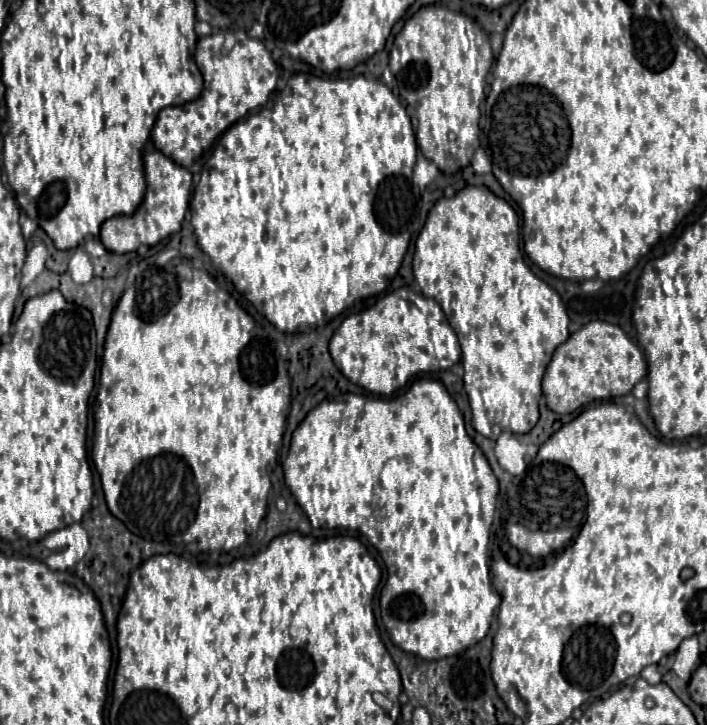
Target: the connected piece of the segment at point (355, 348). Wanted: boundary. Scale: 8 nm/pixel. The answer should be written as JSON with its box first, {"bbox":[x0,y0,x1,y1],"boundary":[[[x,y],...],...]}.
{"bbox":[330,287,462,397],"boundary":[[[400,287],[374,307],[344,319],[330,339],[330,355],[354,385],[374,395],[390,397],[418,373],[438,373],[460,363],[462,351],[440,305],[408,287]]]}

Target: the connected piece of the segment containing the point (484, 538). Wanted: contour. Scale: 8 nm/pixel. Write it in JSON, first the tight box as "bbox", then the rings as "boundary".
{"bbox":[284,379,500,661],"boundary":[[[418,379],[418,381],[414,381],[412,383],[412,387],[404,393],[404,395],[398,395],[398,397],[392,397],[392,399],[380,399],[380,397],[368,397],[368,395],[354,395],[354,393],[346,393],[346,395],[340,395],[340,397],[336,397],[336,399],[326,399],[324,403],[320,403],[320,407],[314,407],[308,415],[306,415],[306,419],[298,425],[298,429],[294,431],[294,435],[292,435],[292,445],[290,445],[290,453],[288,453],[288,457],[286,457],[286,461],[284,461],[284,481],[286,481],[286,485],[290,487],[290,491],[292,491],[292,497],[296,499],[296,503],[304,509],[304,513],[308,515],[308,519],[310,519],[310,523],[312,523],[312,527],[324,527],[324,529],[356,529],[358,533],[362,533],[362,535],[366,535],[366,539],[380,551],[380,555],[382,555],[382,559],[384,559],[384,563],[386,563],[386,571],[388,571],[388,581],[386,581],[386,585],[382,587],[382,593],[380,593],[380,609],[382,609],[382,621],[384,621],[384,625],[386,625],[386,629],[388,629],[388,633],[390,633],[390,637],[392,637],[392,641],[394,641],[394,645],[398,645],[402,651],[406,651],[406,653],[412,653],[412,655],[418,655],[418,657],[422,657],[422,659],[426,659],[426,661],[434,661],[434,659],[444,659],[444,657],[450,657],[450,655],[458,655],[460,651],[466,651],[468,647],[472,647],[472,645],[476,645],[478,641],[482,641],[484,637],[486,637],[486,633],[488,633],[488,629],[490,629],[490,621],[492,621],[492,615],[494,615],[494,609],[500,605],[500,595],[494,591],[494,587],[492,587],[492,583],[490,583],[490,575],[488,575],[488,539],[490,539],[490,525],[492,525],[492,519],[494,519],[494,507],[496,507],[496,495],[499,492],[499,484],[498,479],[494,477],[494,473],[492,473],[492,469],[490,469],[490,465],[488,465],[488,461],[486,461],[486,457],[484,457],[484,453],[478,449],[478,445],[474,445],[472,443],[472,439],[468,437],[468,433],[466,433],[466,429],[464,429],[464,417],[462,417],[462,413],[460,413],[460,409],[458,409],[458,405],[454,403],[454,399],[448,395],[448,391],[444,389],[444,385],[440,383],[440,381],[436,381],[436,379]]]}

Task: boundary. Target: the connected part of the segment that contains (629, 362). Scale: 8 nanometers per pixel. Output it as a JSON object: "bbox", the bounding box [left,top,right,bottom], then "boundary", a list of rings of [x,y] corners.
{"bbox":[542,321,648,413],"boundary":[[[592,321],[580,331],[572,333],[566,343],[562,343],[552,361],[546,367],[542,381],[542,391],[546,405],[554,413],[574,413],[576,409],[610,397],[628,395],[636,383],[640,383],[648,373],[644,353],[626,337],[626,333],[612,323]]]}

